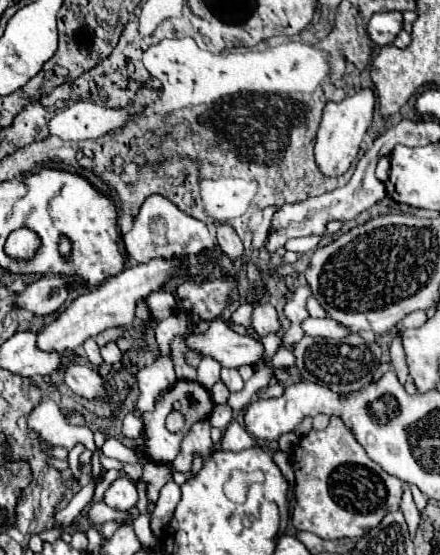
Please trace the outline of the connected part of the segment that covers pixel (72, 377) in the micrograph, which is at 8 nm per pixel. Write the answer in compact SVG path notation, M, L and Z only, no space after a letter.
M71 363L63 369L65 373L65 383L81 397L87 399L103 399L105 397L105 381L103 377L87 367L87 365L79 365L79 363Z

